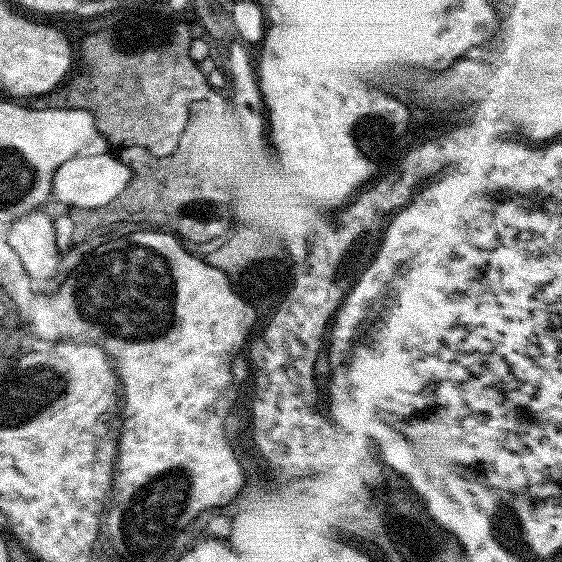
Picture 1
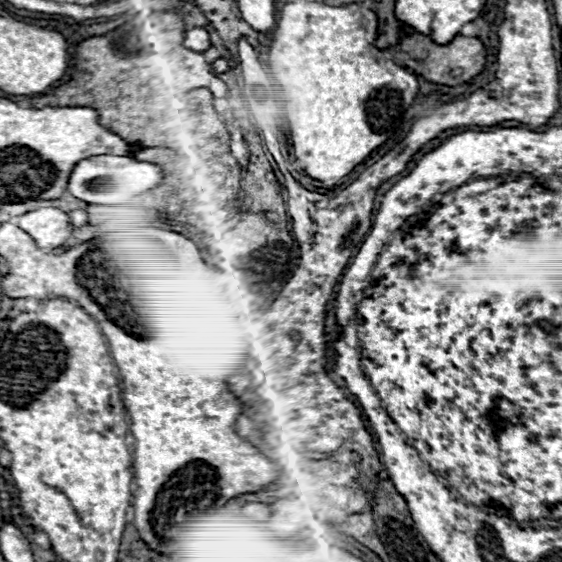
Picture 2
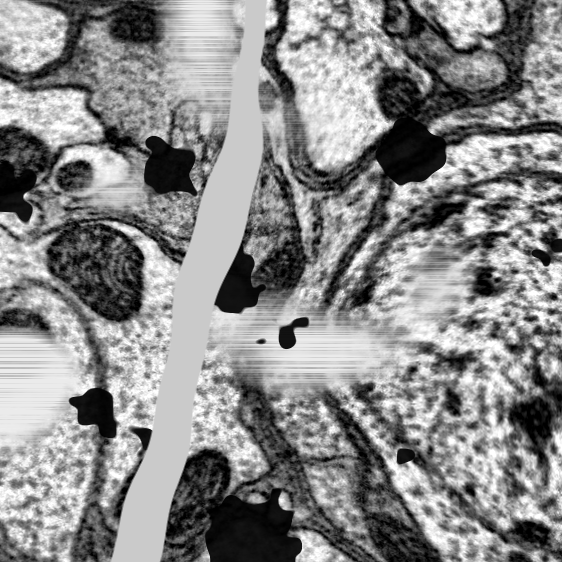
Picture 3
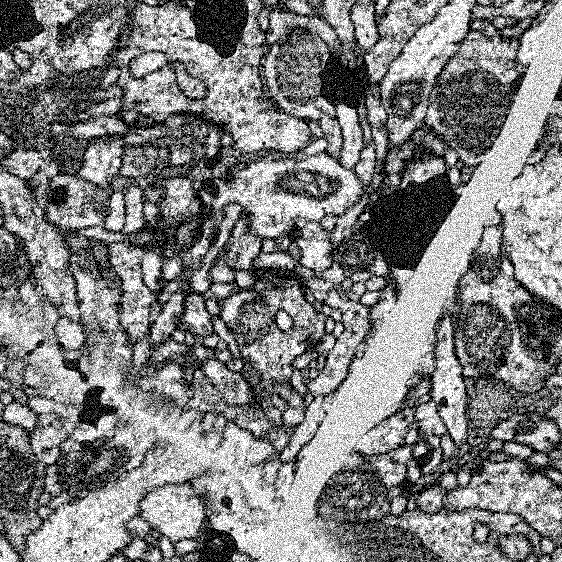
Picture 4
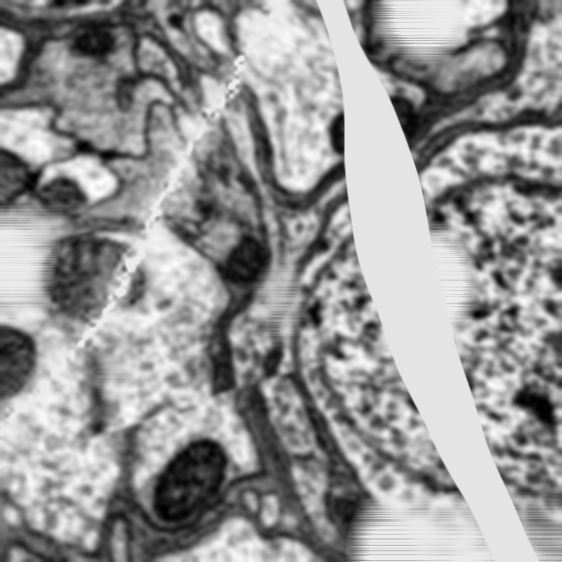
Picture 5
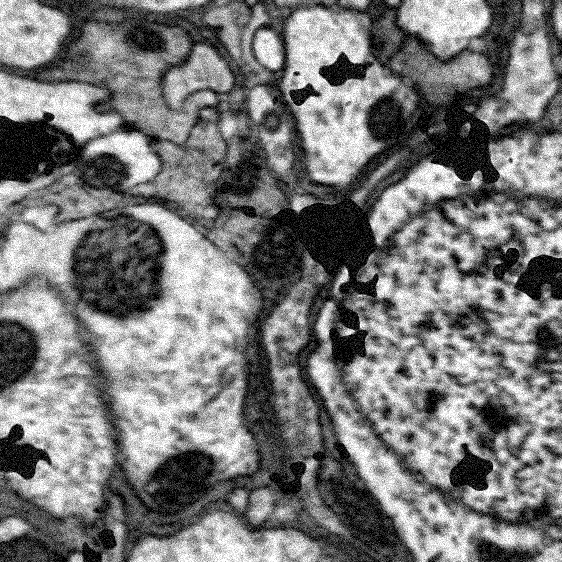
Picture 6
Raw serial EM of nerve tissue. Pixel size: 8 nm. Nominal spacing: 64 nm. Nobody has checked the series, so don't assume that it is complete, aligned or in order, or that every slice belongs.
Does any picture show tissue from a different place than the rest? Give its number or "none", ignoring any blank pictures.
4

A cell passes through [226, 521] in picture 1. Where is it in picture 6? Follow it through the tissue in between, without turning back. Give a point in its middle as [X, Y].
[239, 498]

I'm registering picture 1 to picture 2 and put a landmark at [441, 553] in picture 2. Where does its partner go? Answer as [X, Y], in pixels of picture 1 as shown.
[450, 542]

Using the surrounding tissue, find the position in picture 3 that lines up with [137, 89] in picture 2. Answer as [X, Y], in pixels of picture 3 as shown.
[128, 77]

